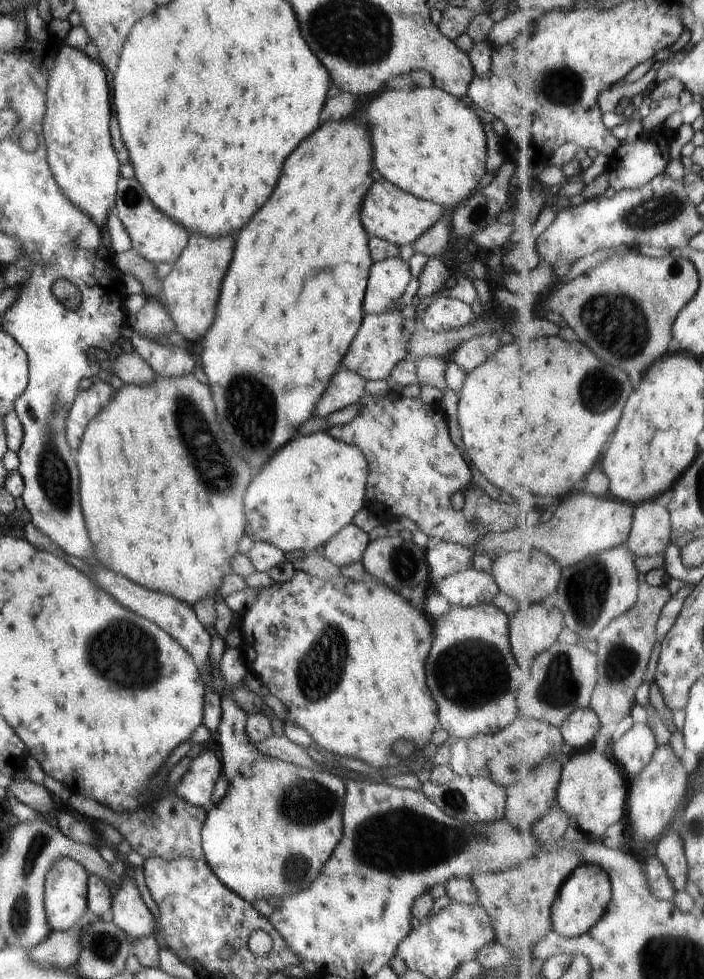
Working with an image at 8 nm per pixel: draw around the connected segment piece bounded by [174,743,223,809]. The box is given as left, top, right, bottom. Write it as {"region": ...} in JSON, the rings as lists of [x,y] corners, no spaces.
{"region":[[[212,743],[194,751],[190,767],[174,786],[178,798],[203,809],[212,805],[216,782],[223,774],[223,761],[211,747]]]}

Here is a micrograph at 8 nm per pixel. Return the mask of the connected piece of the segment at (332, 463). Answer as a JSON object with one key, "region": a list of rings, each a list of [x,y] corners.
{"region":[[[327,432],[295,436],[252,476],[243,500],[246,534],[285,553],[319,551],[365,507],[367,480],[368,462],[356,446],[334,440]]]}

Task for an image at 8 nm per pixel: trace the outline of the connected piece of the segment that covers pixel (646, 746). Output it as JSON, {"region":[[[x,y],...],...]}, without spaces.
{"region":[[[650,724],[634,726],[614,746],[615,756],[622,762],[629,777],[634,780],[650,766],[654,753],[658,750],[656,732]]]}

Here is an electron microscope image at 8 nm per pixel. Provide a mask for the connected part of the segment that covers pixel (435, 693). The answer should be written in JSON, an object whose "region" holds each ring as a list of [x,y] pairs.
{"region":[[[492,605],[454,606],[448,614],[431,617],[436,638],[432,644],[430,658],[426,660],[426,678],[430,684],[432,698],[436,700],[438,722],[450,735],[451,740],[472,738],[478,734],[496,733],[512,724],[518,717],[515,692],[524,678],[524,672],[530,672],[532,682],[532,664],[529,668],[516,662],[509,641],[509,617]]]}

